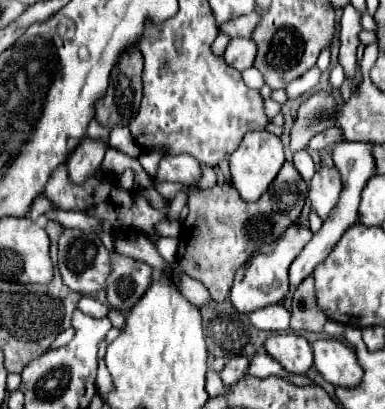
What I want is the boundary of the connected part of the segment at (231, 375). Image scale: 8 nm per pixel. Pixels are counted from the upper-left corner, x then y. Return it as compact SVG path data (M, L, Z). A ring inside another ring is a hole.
M234 356L234 358L230 358L228 362L226 362L226 366L222 368L222 372L220 372L220 378L222 378L222 382L224 382L224 386L232 386L232 384L236 384L246 372L248 372L248 358L244 358L244 356Z

